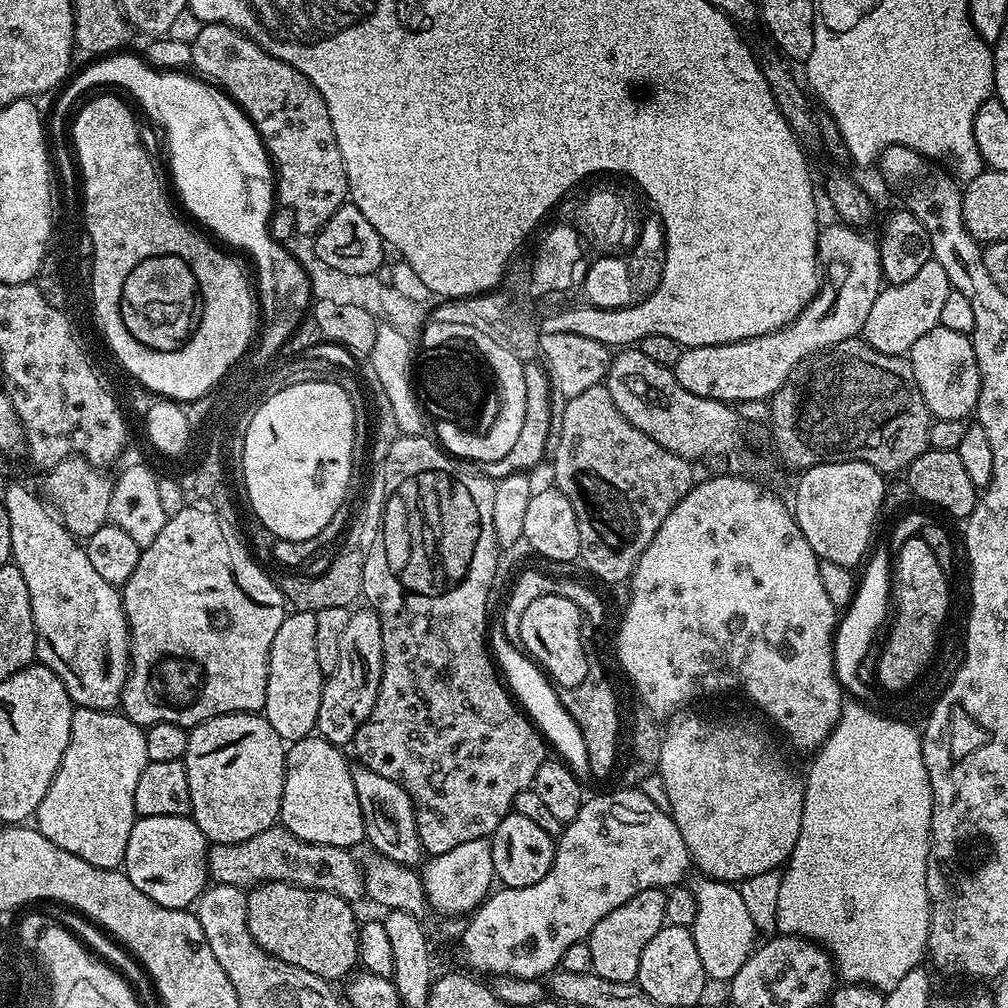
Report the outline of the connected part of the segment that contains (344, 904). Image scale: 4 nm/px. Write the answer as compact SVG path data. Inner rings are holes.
M267 880L248 892L246 922L262 950L318 978L337 982L343 981L357 967L360 958L360 929L352 908L349 901L332 892L303 888L281 880Z

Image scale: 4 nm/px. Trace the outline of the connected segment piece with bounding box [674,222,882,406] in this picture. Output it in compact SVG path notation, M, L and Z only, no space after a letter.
M843 222L835 223L829 228L821 227L820 235L816 237L819 259L828 260L828 276L826 272L826 279L816 289L816 297L796 315L791 324L765 336L718 346L684 348L674 371L678 382L682 382L685 390L690 390L690 394L698 394L698 398L714 398L733 406L745 400L768 400L809 358L828 351L838 342L857 339L863 333L864 323L870 314L870 306L874 306L874 298L878 298L882 287L880 246L873 237L871 240L867 236L867 231L852 228Z

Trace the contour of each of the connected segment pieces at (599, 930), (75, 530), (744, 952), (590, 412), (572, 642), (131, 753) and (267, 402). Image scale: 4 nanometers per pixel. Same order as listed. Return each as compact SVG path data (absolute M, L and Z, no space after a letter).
M663 888L642 890L630 898L630 902L622 902L618 910L610 910L598 926L588 935L592 971L610 982L633 983L638 974L638 962L642 962L642 950L646 950L650 938L658 934L666 923L666 892Z
M71 455L59 460L47 469L44 480L43 495L56 503L55 511L66 530L77 538L92 536L103 524L109 523L107 511L110 507L110 498L113 481L104 477L101 469L91 465L83 456Z
M707 878L701 879L701 881L701 884L695 885L694 888L698 914L690 925L696 937L698 958L702 958L702 966L709 981L724 980L724 982L730 982L734 978L734 974L738 974L738 970L742 970L742 966L752 956L758 944L758 933L753 919L750 918L749 911L746 910L745 903L742 902L739 887L735 883Z
M603 383L590 386L590 390L582 390L582 394L569 396L563 403L564 413L558 416L558 435L551 453L552 472L556 475L555 487L566 494L578 518L579 559L584 560L585 566L600 580L609 580L612 584L619 580L627 581L636 568L638 558L642 558L646 546L650 546L654 534L658 534L658 526L666 522L666 514L670 514L670 510L674 510L674 506L678 506L692 488L693 465L678 454L658 446L654 438L642 434L638 426L631 424L618 410L614 398L610 398L610 390Z
M548 596L535 599L521 622L521 642L528 654L547 673L552 684L570 690L588 676L589 657L580 633L582 613L569 598Z
M77 707L73 711L66 754L62 754L60 769L54 774L50 790L46 790L46 798L42 798L34 817L35 827L54 846L78 854L90 866L119 869L123 865L126 842L130 842L130 830L138 819L134 810L134 786L138 786L138 778L142 778L142 770L149 761L144 733L141 725L116 710Z
M302 382L294 386L277 387L277 392L264 396L258 414L246 430L244 453L239 467L242 469L242 488L246 500L252 503L251 515L261 520L276 538L281 540L305 540L314 538L334 516L334 512L346 504L344 495L348 483L354 480L352 459L348 456L348 444L358 444L356 420L358 413L346 398L342 386L330 382Z

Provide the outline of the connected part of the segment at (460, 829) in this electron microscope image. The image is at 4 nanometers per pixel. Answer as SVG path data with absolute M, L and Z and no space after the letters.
M397 435L386 454L384 462L384 517L380 523L378 548L366 558L364 567L363 599L367 607L376 613L382 630L382 678L374 710L356 731L354 749L355 759L364 764L374 774L382 774L382 778L390 778L398 782L410 794L416 805L416 825L421 849L429 857L445 854L462 842L491 837L498 826L513 811L512 803L520 792L529 791L534 782L534 774L538 774L538 766L546 759L546 740L539 729L524 714L520 705L508 690L501 673L494 663L493 654L489 649L488 595L492 592L492 583L496 580L496 567L500 564L502 545L494 530L494 490L495 483L483 474L475 476L472 472L463 472L461 465L435 439L427 440L427 435Z

